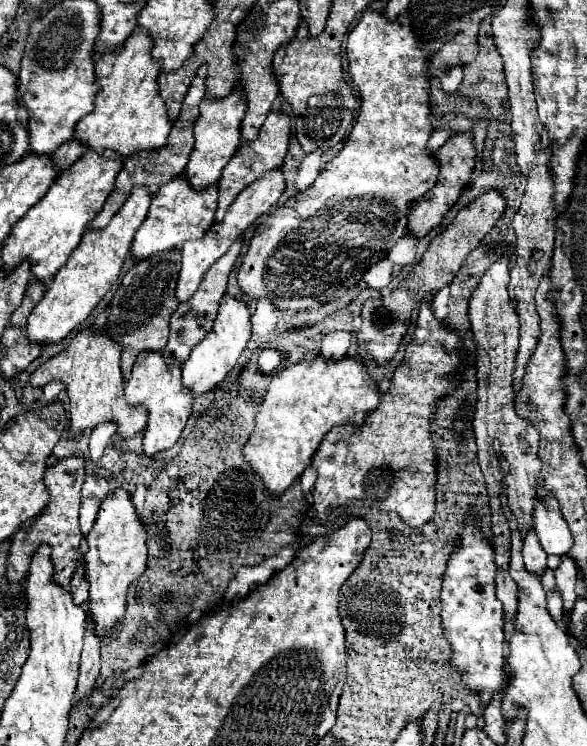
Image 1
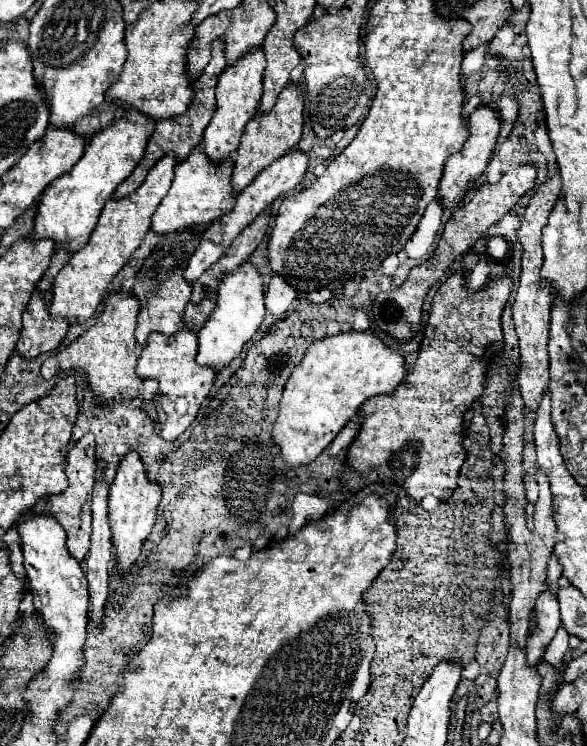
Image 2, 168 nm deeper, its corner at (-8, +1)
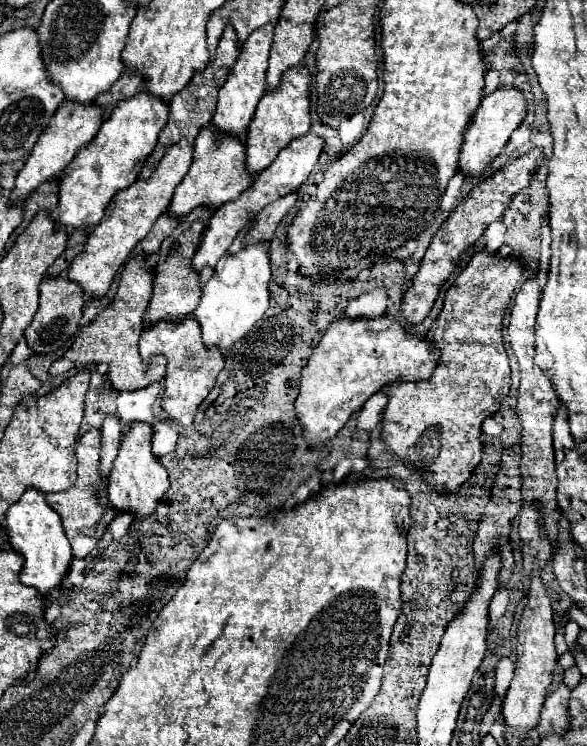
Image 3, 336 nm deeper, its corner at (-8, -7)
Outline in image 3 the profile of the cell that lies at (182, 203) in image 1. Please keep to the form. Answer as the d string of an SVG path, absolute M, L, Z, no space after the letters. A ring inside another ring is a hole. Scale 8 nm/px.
M210 122L200 130L200 134L194 142L192 166L174 192L170 212L174 216L186 216L188 212L192 212L198 206L218 208L224 202L236 200L252 182L254 182L254 176L246 170L244 142L238 136L230 136L230 134L216 130L216 126Z

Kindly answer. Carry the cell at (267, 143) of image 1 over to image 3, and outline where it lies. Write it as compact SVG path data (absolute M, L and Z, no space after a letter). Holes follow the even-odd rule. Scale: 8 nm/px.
M296 66L286 70L280 78L280 84L260 98L246 134L248 172L258 174L258 170L264 170L286 144L310 130L310 84L310 70L306 66Z

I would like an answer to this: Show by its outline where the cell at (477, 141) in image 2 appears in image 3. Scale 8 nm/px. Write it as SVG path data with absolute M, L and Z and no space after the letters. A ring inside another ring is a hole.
M500 86L492 94L484 96L472 118L472 124L464 134L464 146L460 152L460 170L466 176L480 176L486 170L486 166L502 152L504 144L510 140L510 134L522 124L524 116L526 116L526 100L520 90Z

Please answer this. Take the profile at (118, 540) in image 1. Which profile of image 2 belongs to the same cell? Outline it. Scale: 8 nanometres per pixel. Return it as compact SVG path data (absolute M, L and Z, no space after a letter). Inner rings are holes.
M128 452L128 456L120 462L114 484L110 488L108 500L108 524L116 554L116 570L120 576L128 574L130 566L136 564L144 540L150 536L156 522L156 508L160 502L160 486L146 478L146 470L136 452Z

